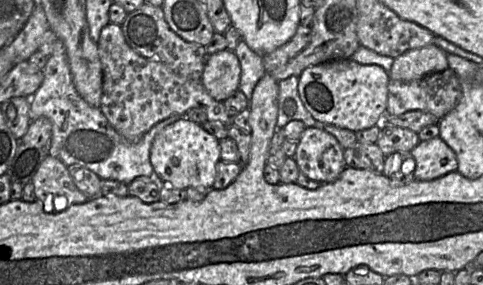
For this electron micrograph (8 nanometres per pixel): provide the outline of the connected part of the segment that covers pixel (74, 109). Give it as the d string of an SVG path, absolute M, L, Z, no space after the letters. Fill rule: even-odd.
M58 38L51 56L43 69L44 79L30 98L31 121L46 117L52 123L50 156L60 159L66 166L81 166L96 173L101 179L117 180L129 185L135 178L150 177L155 171L150 162L150 149L155 136L166 126L184 117L174 114L155 124L137 143L131 143L121 136L108 122L100 108L89 105L76 91L63 42Z

